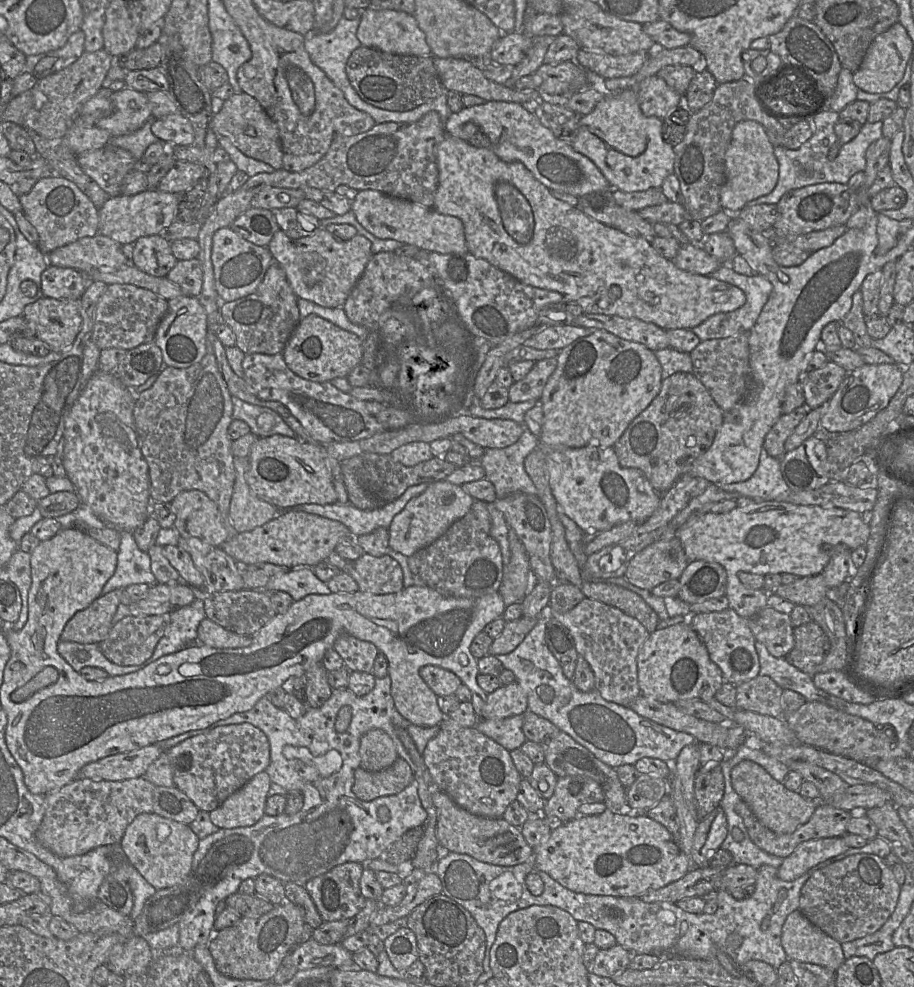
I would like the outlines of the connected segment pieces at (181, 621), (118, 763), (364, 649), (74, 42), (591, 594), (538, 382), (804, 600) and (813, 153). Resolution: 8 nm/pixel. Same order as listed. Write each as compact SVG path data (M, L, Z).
M196 598L191 604L170 613L170 622L144 667L162 656L186 649L186 644L198 638L198 627L206 618L204 600Z
M159 744L114 754L82 767L77 778L88 778L95 781L122 781L145 775L148 767L165 750Z
M342 633L335 640L333 649L339 654L349 671L371 673L380 651L371 642L359 640Z
M80 29L59 49L26 56L25 70L32 73L37 80L56 73L74 63L84 53L84 42L85 34Z
M585 580L580 589L585 597L614 606L635 618L648 633L658 629L658 615L638 594L624 587L597 580Z
M557 357L536 361L530 372L508 389L509 401L524 402L540 399L543 389L558 364Z
M822 574L799 577L790 584L780 585L773 594L795 605L813 606L827 596L830 588Z
M822 110L812 119L812 125L814 127L813 135L798 149L787 149L784 146L774 147L774 156L779 166L777 183L769 194L749 201L744 207L752 207L758 204L777 204L781 197L788 191L809 185L831 182L847 184L855 173L864 171L866 167L865 153L867 148L872 142L883 137L883 121L864 123L859 133L849 142L842 144L837 156L833 160L830 160L828 158L829 149L838 140L834 132L834 126L839 119L837 112Z

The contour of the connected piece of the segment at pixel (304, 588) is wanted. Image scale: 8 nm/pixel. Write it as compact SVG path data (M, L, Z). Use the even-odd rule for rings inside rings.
M296 566L283 575L275 575L267 583L265 590L287 592L295 601L300 601L310 594L331 594L327 583L321 581L314 573L314 567Z

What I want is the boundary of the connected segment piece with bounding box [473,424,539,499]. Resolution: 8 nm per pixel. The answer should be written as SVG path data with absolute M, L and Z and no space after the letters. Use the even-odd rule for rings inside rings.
M523 424L522 428L523 433L521 437L518 439L518 441L515 442L514 444L505 448L485 449L483 456L479 460L473 460L478 461L479 464L484 468L485 470L484 479L489 480L494 485L497 499L504 498L510 494L517 492L530 495L537 495L537 489L525 470L524 461L525 458L529 455L529 453L531 453L536 448L539 438L531 432L530 428L527 427L526 424Z

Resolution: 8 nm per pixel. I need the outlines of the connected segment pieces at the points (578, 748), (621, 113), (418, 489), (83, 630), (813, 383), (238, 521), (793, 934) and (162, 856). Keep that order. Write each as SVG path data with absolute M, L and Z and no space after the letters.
M560 730L560 732L546 740L542 745L545 753L545 763L556 774L558 778L566 776L588 777L600 784L604 793L603 803L607 809L614 813L636 816L642 813L641 810L632 810L626 804L626 788L621 784L616 770L613 767L600 761L589 750L577 743L570 735Z
M636 86L616 93L607 93L587 115L582 115L572 148L589 158L606 178L612 189L641 192L661 188L664 180L674 173L674 148L663 138L663 119L645 116L639 106Z
M429 484L410 486L398 499L372 510L360 510L349 500L346 504L339 502L326 505L301 504L290 510L303 511L338 521L345 525L353 536L358 537L380 527L389 529L393 518L404 509L409 500L422 494Z
M115 589L99 596L84 610L78 611L66 623L60 641L81 644L100 643L105 640L113 626L113 617L120 602L123 589Z
M830 360L818 369L805 372L801 378L805 404L810 409L825 405L847 373L843 367Z
M235 457L234 466L236 479L230 503L230 518L238 533L251 531L288 512L253 495L247 483L247 457Z
M799 910L787 916L781 944L788 960L816 964L832 971L846 959L841 944L813 925Z
M150 812L133 819L124 832L120 846L128 861L158 891L186 881L199 840L189 825Z

